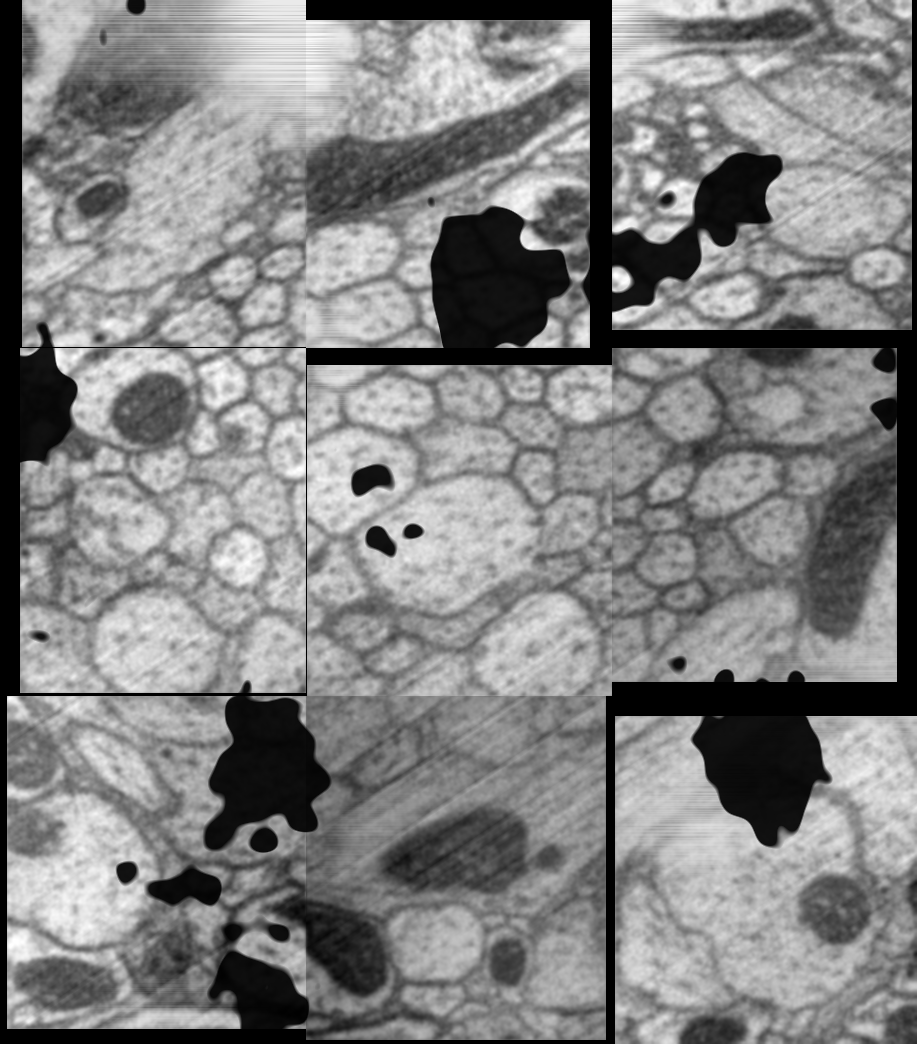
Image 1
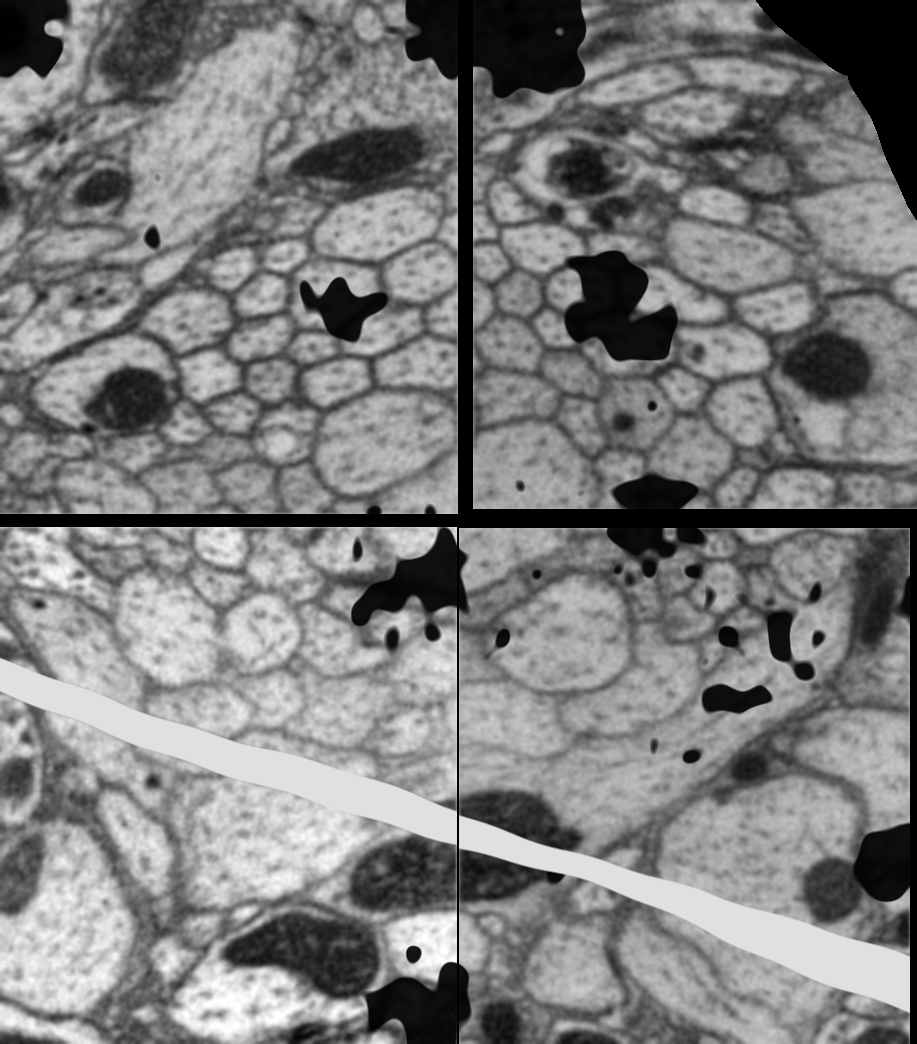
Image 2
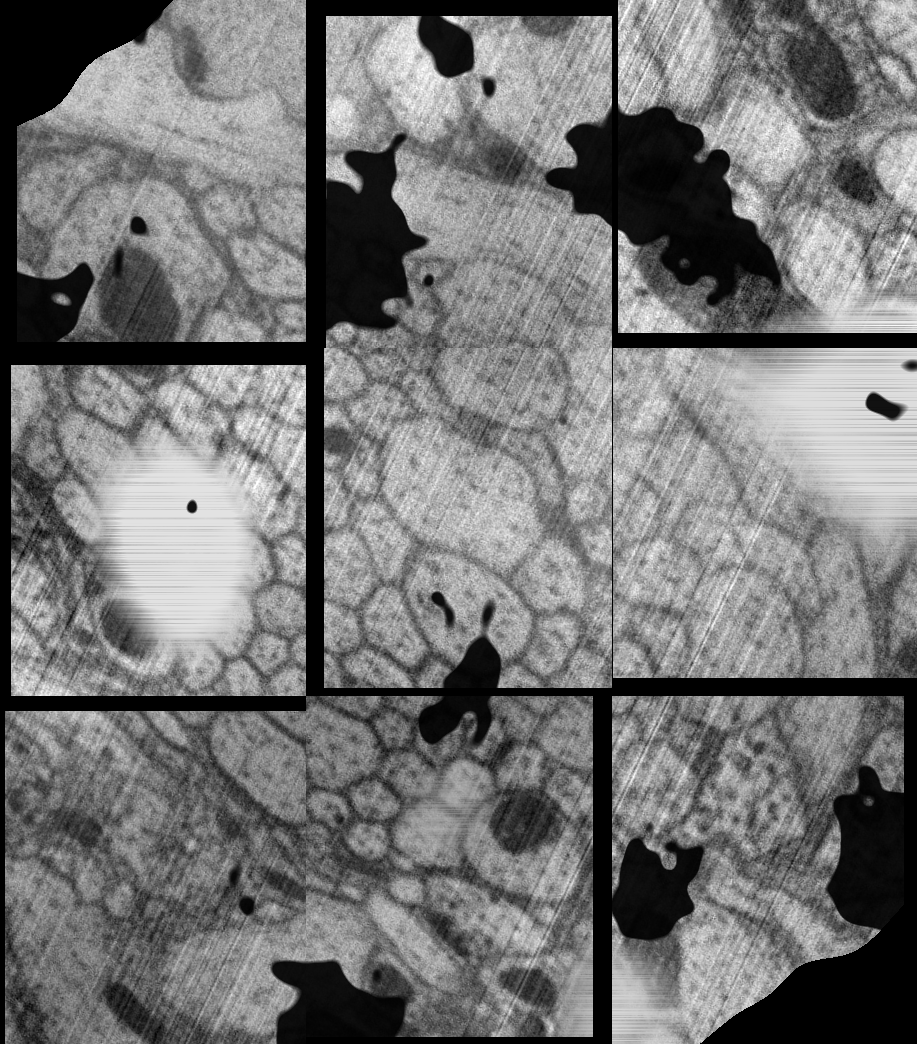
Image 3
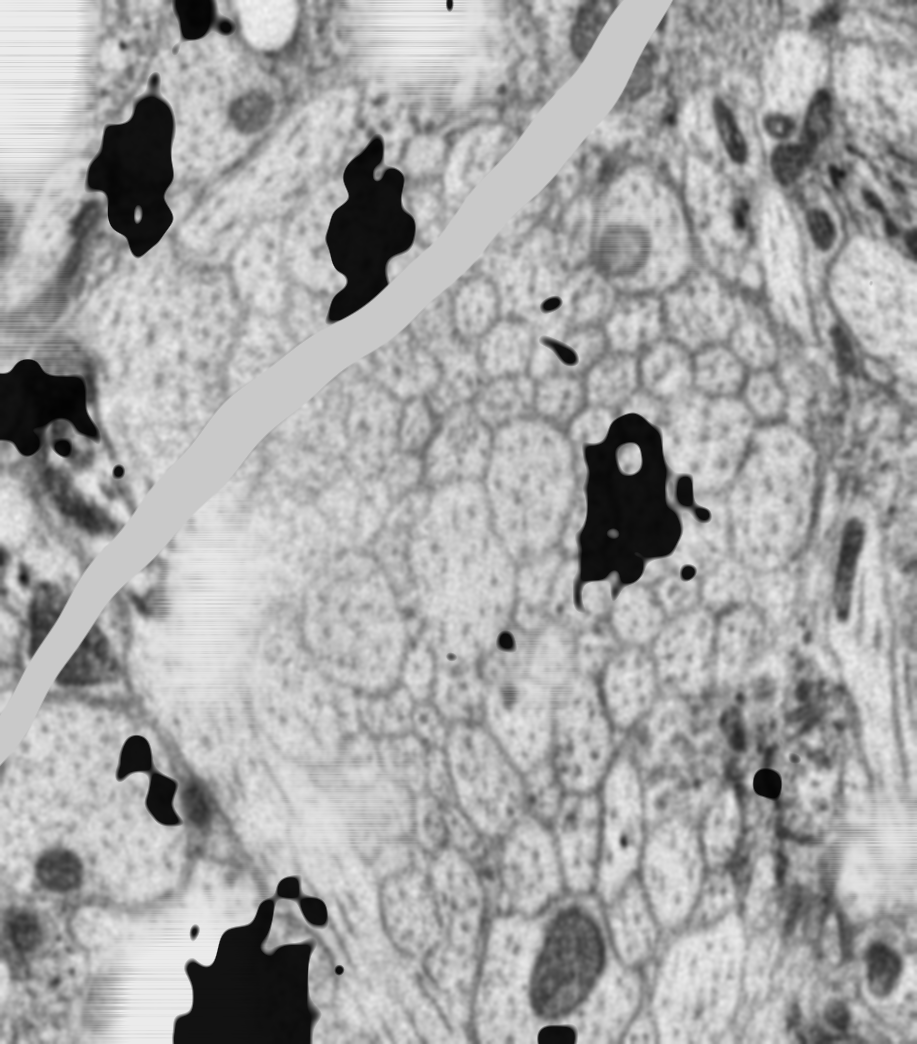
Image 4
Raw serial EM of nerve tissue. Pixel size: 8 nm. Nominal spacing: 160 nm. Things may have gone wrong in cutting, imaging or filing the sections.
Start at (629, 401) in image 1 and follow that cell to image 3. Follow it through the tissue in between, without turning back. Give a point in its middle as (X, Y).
(254, 426)

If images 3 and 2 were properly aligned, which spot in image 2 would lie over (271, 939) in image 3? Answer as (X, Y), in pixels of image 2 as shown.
(261, 123)

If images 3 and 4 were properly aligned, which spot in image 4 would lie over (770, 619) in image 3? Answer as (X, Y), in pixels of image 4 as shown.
(318, 222)

